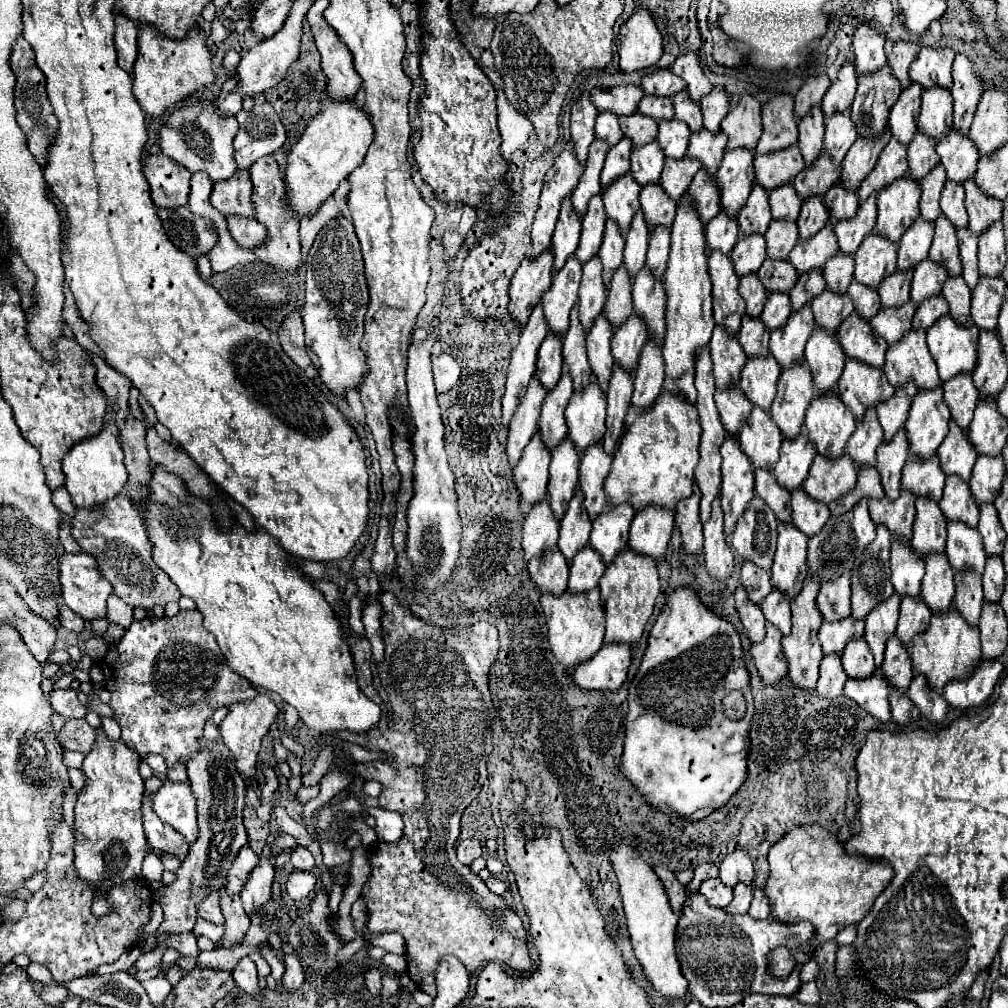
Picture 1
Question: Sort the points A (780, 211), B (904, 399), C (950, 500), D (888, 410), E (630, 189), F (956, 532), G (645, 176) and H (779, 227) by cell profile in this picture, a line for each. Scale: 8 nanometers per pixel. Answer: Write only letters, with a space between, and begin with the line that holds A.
A
B D
C
E
F
G
H

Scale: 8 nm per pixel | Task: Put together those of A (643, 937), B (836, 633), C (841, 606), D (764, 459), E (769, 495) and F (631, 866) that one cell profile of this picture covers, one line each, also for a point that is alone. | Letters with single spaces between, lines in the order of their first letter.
A F
B
C
D
E

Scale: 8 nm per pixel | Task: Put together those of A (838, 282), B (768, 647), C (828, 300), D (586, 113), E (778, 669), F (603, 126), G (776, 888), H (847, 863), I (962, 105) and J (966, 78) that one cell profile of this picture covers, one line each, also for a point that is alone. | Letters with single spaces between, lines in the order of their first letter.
A
B E
C
D
F
G H
I J

